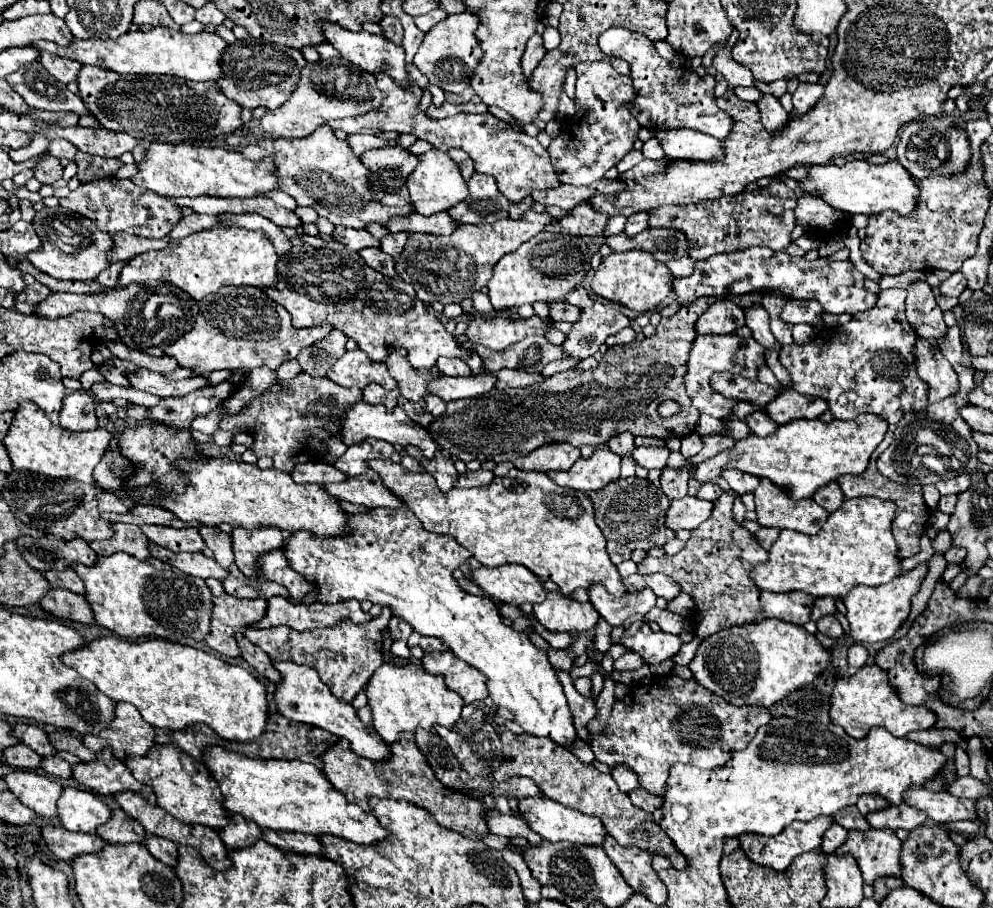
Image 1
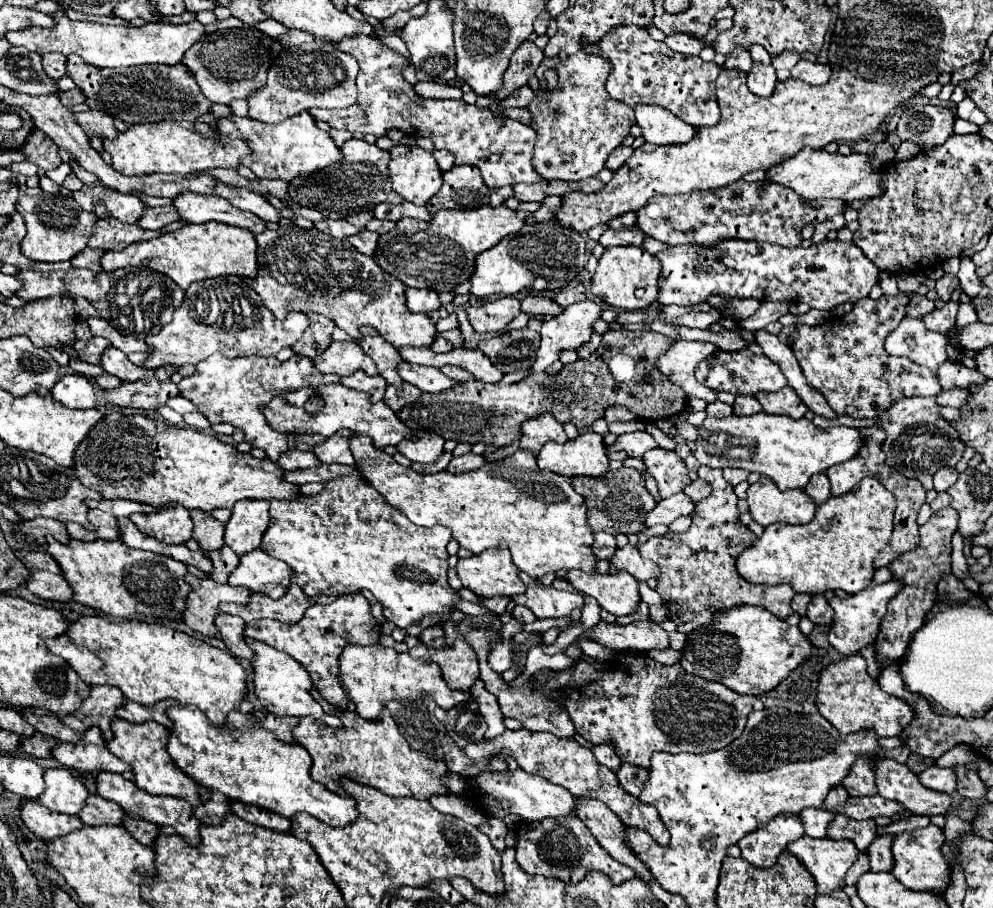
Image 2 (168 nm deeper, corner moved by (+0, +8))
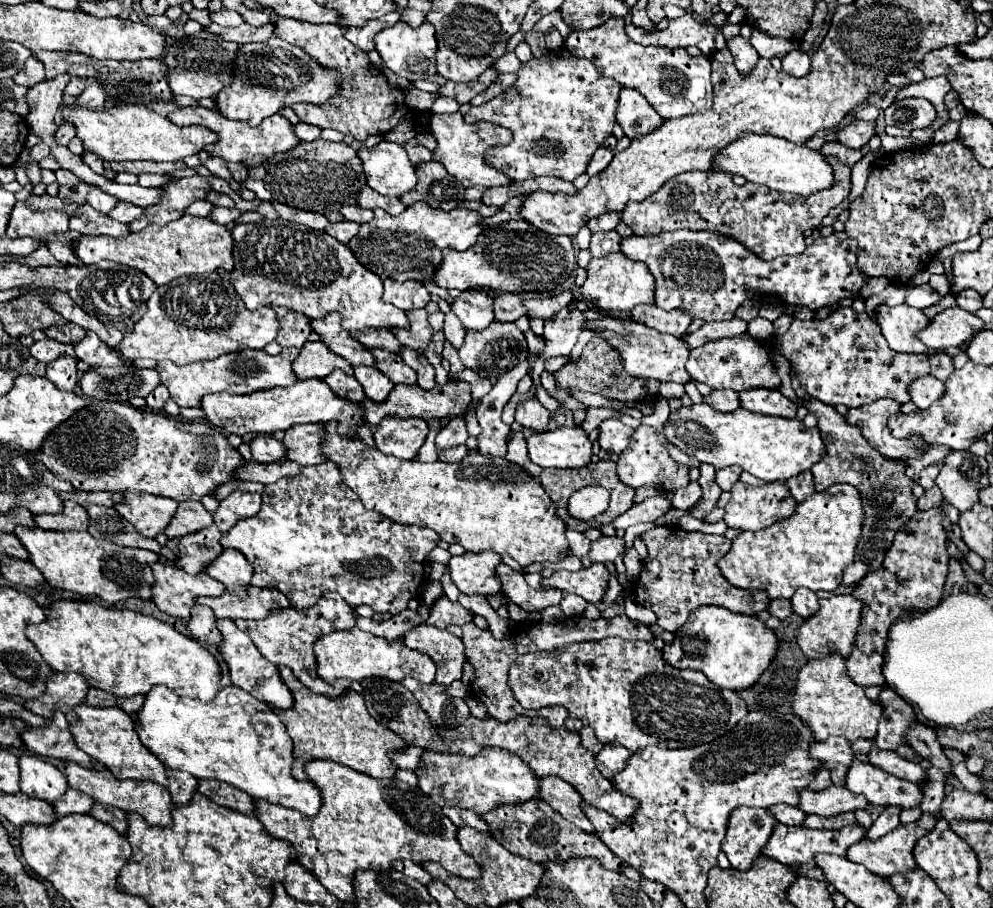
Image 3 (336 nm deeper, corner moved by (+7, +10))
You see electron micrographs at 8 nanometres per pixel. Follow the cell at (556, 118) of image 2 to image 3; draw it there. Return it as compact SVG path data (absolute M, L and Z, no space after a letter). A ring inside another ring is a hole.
M561 49L561 51L563 53L545 53L539 59L531 59L523 63L519 71L519 79L511 89L491 99L489 103L471 107L467 111L467 121L475 121L475 123L489 121L489 123L511 129L513 141L505 147L493 149L489 161L493 167L501 169L505 175L509 175L515 181L533 179L539 175L555 175L555 177L573 181L575 177L587 171L587 165L593 153L605 143L605 139L613 133L613 125L617 123L615 113L617 113L621 85L617 85L617 81L613 79L601 77L601 73L587 59L573 57L567 49Z

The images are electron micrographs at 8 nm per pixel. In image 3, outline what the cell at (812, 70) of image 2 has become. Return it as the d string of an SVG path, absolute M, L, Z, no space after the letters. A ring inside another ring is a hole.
M791 51L783 57L783 71L793 77L805 77L811 71L811 59L803 51Z

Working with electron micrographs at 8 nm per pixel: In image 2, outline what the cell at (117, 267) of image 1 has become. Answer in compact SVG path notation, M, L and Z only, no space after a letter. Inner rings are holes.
M86 247L84 251L80 251L80 255L76 255L76 259L70 261L72 267L84 267L84 269L90 269L94 273L100 273L102 267L100 267L100 257L102 257L104 251L100 249L90 249Z

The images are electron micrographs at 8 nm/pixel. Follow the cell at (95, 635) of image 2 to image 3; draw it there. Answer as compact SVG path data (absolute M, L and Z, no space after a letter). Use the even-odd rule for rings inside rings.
M57 601L55 605L51 605L47 621L43 621L41 625L29 625L27 637L35 643L39 653L55 671L75 671L83 675L91 687L101 687L115 697L147 695L155 685L167 685L177 695L191 695L203 703L211 703L219 691L221 667L197 639L181 635L171 625L135 611L107 609L95 601Z

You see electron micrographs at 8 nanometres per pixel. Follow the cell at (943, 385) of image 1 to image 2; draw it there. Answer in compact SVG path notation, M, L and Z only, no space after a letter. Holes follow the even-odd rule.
M904 317L896 331L886 339L886 351L898 357L910 357L914 363L926 365L932 373L938 371L940 363L948 359L946 337L936 331L928 331L922 319Z

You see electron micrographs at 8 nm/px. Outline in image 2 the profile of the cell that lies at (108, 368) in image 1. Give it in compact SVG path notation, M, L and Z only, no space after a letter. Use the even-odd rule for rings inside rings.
M92 337L92 339L88 339L88 341L76 339L76 343L72 343L72 347L74 347L76 353L78 353L78 357L80 357L82 361L88 361L88 363L100 363L100 355L102 355L102 351L104 351L108 345L110 345L110 343L108 343L106 339L102 339L102 337Z

